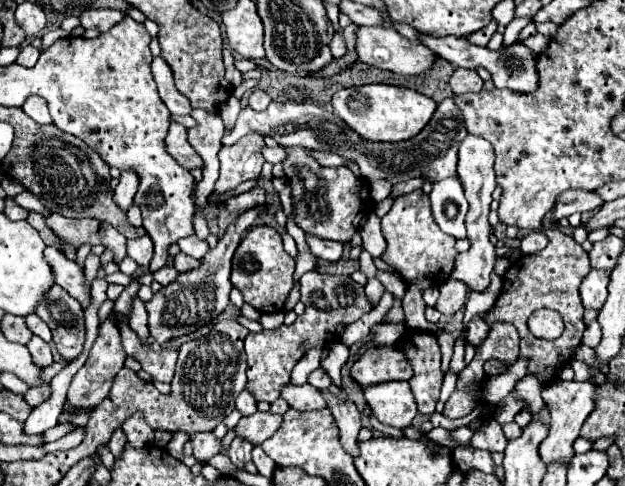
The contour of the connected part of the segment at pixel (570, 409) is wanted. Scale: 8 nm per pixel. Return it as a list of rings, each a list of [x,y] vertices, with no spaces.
[[[588,378],[584,382],[570,382],[570,384],[562,384],[562,380],[558,380],[558,382],[554,382],[554,386],[548,386],[542,390],[542,398],[552,416],[550,434],[540,444],[540,456],[546,464],[550,464],[554,460],[570,460],[574,456],[572,442],[578,438],[584,420],[596,408],[596,392],[598,392],[598,384],[594,382],[594,378]]]

